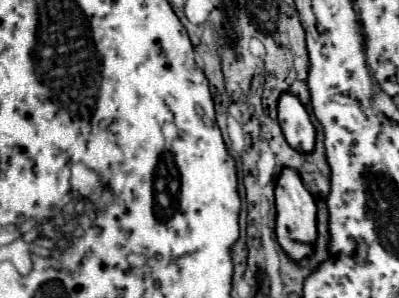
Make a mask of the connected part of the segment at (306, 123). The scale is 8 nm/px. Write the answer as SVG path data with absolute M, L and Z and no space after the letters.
M284 93L278 103L278 121L284 131L288 145L300 153L312 153L316 145L316 131L304 105L294 97Z

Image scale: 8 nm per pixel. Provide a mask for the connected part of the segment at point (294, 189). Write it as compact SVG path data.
M284 169L280 173L280 177L276 181L276 209L278 209L276 237L278 237L278 243L284 249L284 253L296 263L310 257L314 253L314 243L318 239L316 203L314 203L312 195L308 195L308 191L304 191L304 185L300 183L300 177L296 175L296 171Z

